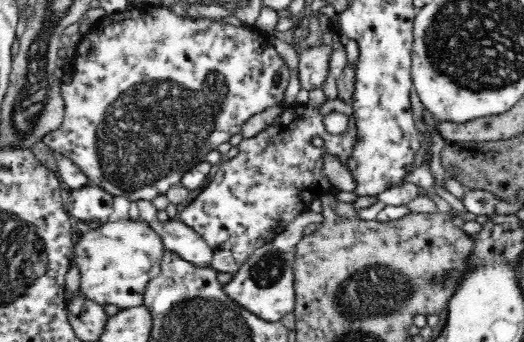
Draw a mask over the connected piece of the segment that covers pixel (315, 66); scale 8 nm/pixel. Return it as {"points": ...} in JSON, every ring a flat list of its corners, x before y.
{"points":[[324,44,301,51,298,63,301,90,311,92,323,88,325,79,331,77,332,73,329,69,331,51,330,46]]}

